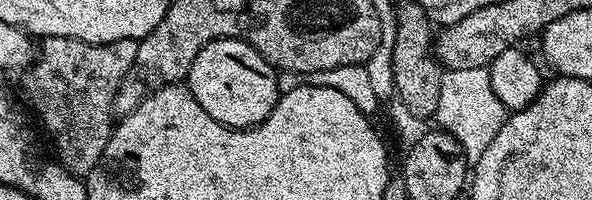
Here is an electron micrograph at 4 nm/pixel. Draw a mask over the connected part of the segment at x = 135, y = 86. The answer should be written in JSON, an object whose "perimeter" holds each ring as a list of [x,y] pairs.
{"perimeter":[[[162,22],[138,42],[87,43],[50,35],[39,44],[36,58],[23,72],[24,91],[56,146],[60,166],[74,175],[87,176],[98,165],[102,149],[112,136],[112,106],[117,116],[126,116],[148,94],[170,86],[166,82],[166,33],[162,31],[160,39],[160,29]]]}

